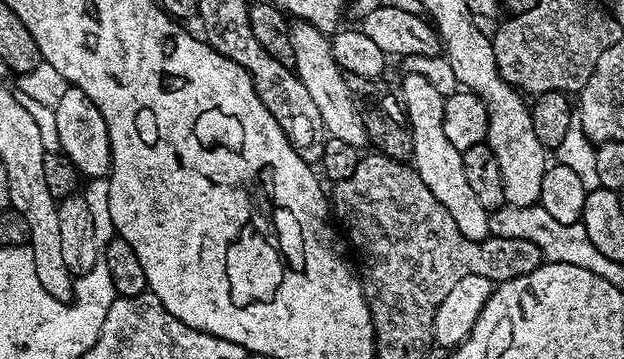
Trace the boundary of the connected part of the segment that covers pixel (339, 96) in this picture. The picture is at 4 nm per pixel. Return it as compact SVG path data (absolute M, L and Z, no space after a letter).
M295 19L288 31L292 40L293 70L304 82L304 90L308 90L312 102L320 109L320 118L324 118L324 126L331 137L348 142L352 147L361 149L367 143L364 122L358 116L354 99L348 90L347 73L342 72L339 57L332 47L332 40L327 33L312 26L307 20Z

